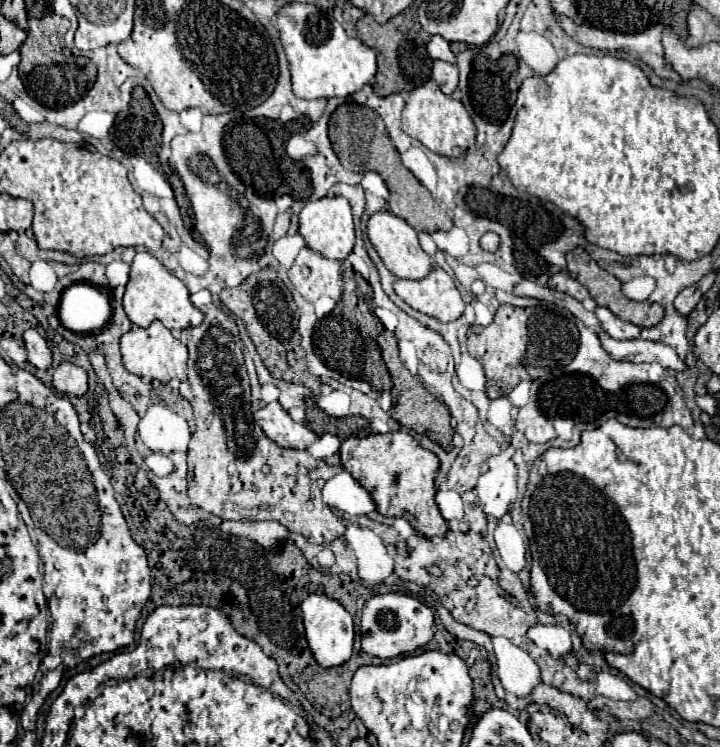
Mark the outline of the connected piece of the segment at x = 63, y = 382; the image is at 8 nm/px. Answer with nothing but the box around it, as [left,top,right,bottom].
[53,361,87,397]

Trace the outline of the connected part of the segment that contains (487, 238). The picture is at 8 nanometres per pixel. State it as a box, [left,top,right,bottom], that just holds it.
[481,233,499,251]

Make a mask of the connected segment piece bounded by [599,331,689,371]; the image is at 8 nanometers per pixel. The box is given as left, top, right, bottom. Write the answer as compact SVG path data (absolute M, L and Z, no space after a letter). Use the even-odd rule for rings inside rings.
M605 331L599 333L599 339L605 351L613 359L633 361L633 363L659 363L665 369L673 371L687 371L687 363L679 359L679 355L665 343L659 341L643 341L643 339L629 339L629 341L613 341Z

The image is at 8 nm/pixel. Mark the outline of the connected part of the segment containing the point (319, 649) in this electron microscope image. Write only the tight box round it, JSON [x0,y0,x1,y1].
[301,593,353,667]

